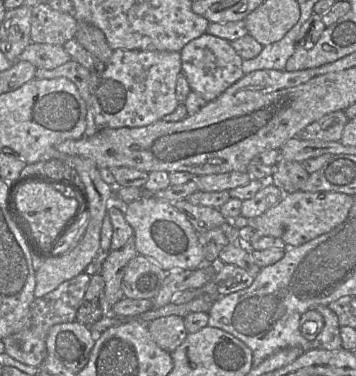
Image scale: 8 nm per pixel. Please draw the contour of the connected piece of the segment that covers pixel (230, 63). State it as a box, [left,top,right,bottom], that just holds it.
[180,32,244,103]

